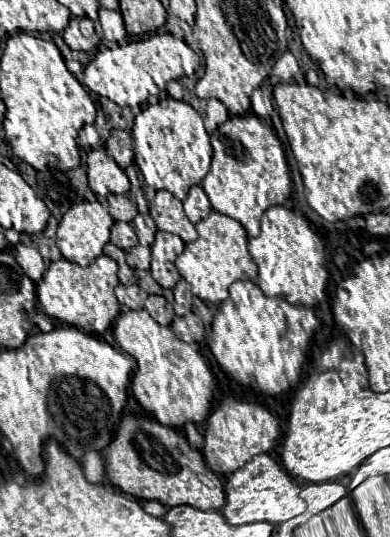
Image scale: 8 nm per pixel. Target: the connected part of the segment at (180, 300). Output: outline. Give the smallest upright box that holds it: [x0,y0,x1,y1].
[173,279,193,315]

